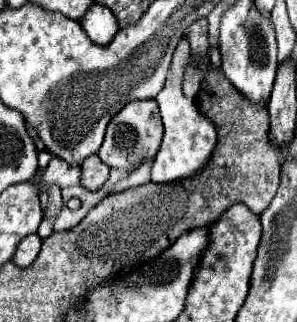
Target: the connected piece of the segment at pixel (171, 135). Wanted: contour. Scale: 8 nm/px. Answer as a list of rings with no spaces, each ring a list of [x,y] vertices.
[[[183,37],[174,51],[173,63],[167,73],[167,85],[163,87],[159,97],[155,97],[155,101],[159,103],[159,109],[161,109],[163,125],[165,125],[165,137],[163,137],[161,149],[155,157],[153,171],[151,171],[151,181],[155,181],[155,183],[181,181],[181,179],[193,177],[195,173],[203,171],[217,145],[217,131],[215,131],[213,121],[199,111],[195,99],[185,97],[182,92],[182,82],[190,55],[190,45]]]

